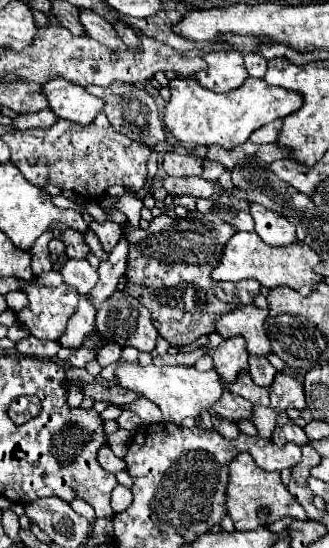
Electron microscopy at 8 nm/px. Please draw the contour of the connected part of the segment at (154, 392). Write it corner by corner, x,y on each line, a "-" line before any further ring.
123,362
115,368
115,380
121,388
133,390
139,396
145,396
155,402
163,412
163,420
173,424
181,424
183,418
197,418
201,412
211,410
211,406
221,398
223,392
215,370
199,372
195,366
167,366
163,370
141,370
137,362

